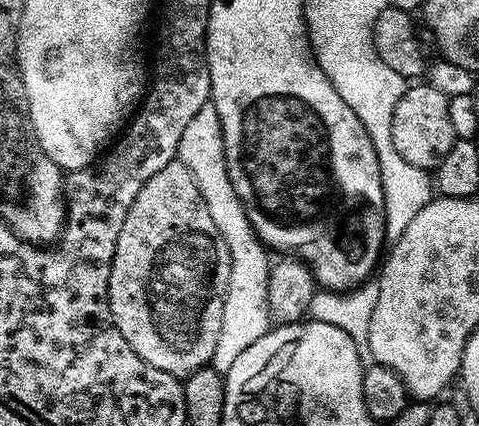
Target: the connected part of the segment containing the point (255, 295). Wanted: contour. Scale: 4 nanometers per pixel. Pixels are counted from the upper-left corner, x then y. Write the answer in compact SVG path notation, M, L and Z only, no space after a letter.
M212 104L199 108L199 113L192 118L191 124L187 124L183 140L179 140L177 158L191 172L203 200L207 200L207 212L211 212L211 220L215 220L215 228L219 228L219 236L223 236L231 256L231 280L227 284L227 296L223 304L223 328L219 328L219 344L215 344L211 363L224 376L238 356L271 329L267 304L271 258L268 258L270 255L267 247L257 239L257 234L251 228L243 204L227 176L223 132Z

